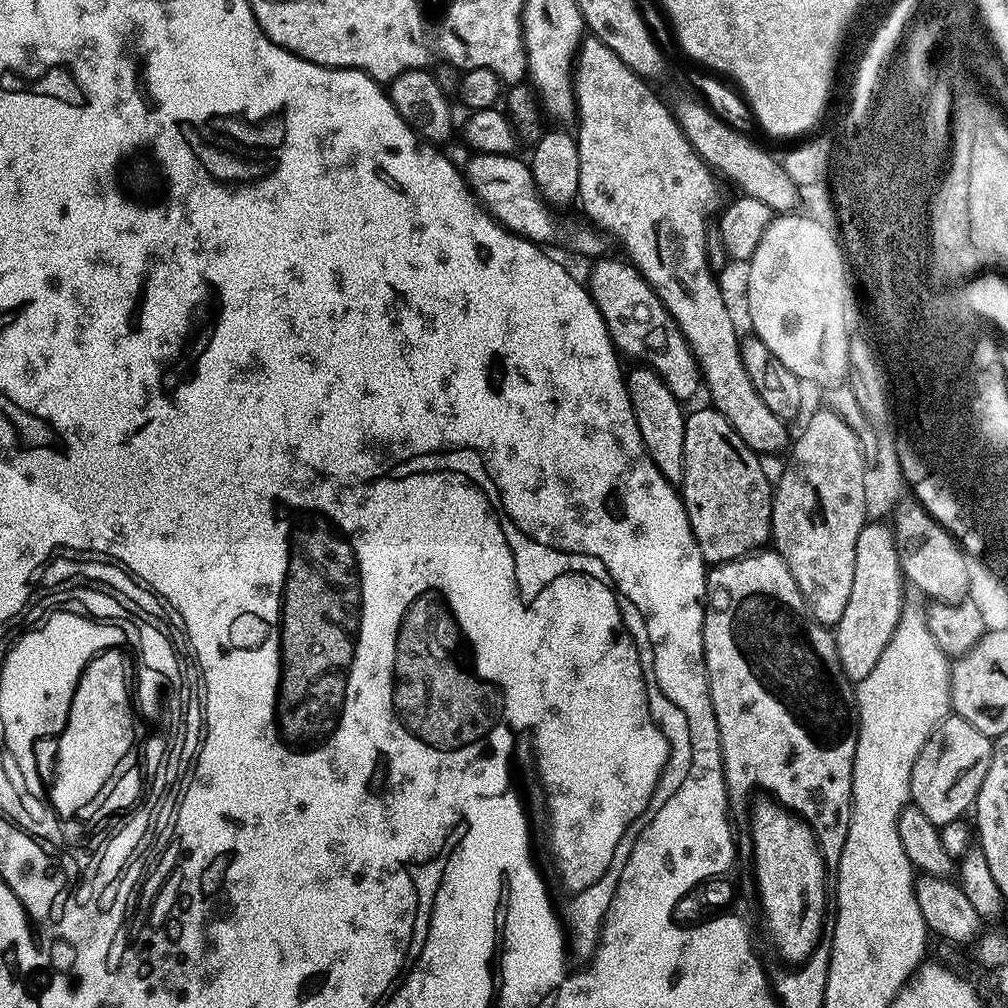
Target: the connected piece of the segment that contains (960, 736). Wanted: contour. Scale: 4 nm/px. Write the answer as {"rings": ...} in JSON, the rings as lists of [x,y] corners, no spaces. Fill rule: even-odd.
{"rings":[[[955,714],[945,716],[928,735],[928,741],[916,759],[916,767],[911,774],[911,803],[937,826],[961,819],[965,815],[963,812],[975,805],[982,778],[986,778],[986,770],[990,770],[993,743],[993,737],[970,726],[966,718]],[[932,769],[940,772],[932,772]]]}

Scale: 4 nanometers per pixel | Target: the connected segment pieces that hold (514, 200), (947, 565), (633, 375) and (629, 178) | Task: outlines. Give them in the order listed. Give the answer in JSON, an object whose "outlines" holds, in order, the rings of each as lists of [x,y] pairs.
{"outlines":[[[[477,152],[469,157],[469,160],[462,164],[464,178],[477,200],[503,228],[513,232],[515,236],[522,236],[541,246],[548,246],[551,240],[556,240],[560,236],[561,242],[566,247],[573,248],[584,256],[600,258],[607,253],[605,252],[607,239],[597,229],[590,226],[575,228],[572,224],[560,224],[559,218],[551,212],[553,209],[549,201],[540,195],[532,177],[531,167],[525,161],[523,164],[518,158],[519,155],[503,156]]],[[[914,500],[903,501],[894,512],[894,534],[898,539],[897,552],[900,555],[901,571],[911,585],[913,583],[920,591],[935,596],[932,597],[935,601],[957,605],[967,597],[970,565],[968,566],[965,556],[952,542],[918,541],[918,536],[922,532],[921,516],[924,516],[923,507]]],[[[632,366],[632,369],[627,369],[626,372],[626,383],[628,386],[628,397],[632,403],[632,409],[634,410],[634,418],[638,422],[638,434],[642,434],[642,442],[646,446],[646,450],[650,454],[650,458],[654,462],[654,466],[658,466],[658,470],[666,477],[667,480],[674,486],[683,485],[684,482],[684,422],[686,419],[686,412],[683,408],[681,401],[677,400],[676,395],[670,390],[670,386],[666,386],[666,382],[662,377],[658,375],[652,368],[647,366]]],[[[588,38],[580,45],[574,65],[575,115],[580,118],[580,132],[575,133],[580,171],[578,204],[584,207],[585,214],[601,233],[616,239],[628,251],[627,259],[644,275],[644,280],[656,291],[688,339],[688,347],[700,366],[703,385],[712,399],[709,400],[711,407],[721,412],[726,422],[734,426],[738,438],[758,454],[783,453],[783,448],[785,451],[790,444],[789,425],[780,420],[774,410],[769,410],[758,390],[754,390],[754,382],[750,382],[750,374],[746,374],[742,362],[741,337],[736,336],[732,312],[716,281],[719,279],[707,265],[708,212],[714,211],[720,200],[720,192],[716,189],[717,173],[697,154],[694,146],[690,146],[673,109],[669,105],[667,108],[644,84],[647,84],[645,77],[630,70],[630,66],[601,40]]]]}

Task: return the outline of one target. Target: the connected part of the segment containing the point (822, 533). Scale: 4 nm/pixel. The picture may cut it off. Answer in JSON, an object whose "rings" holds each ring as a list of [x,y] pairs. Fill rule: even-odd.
{"rings":[[[834,410],[828,412],[816,412],[808,420],[808,425],[800,432],[800,437],[795,437],[791,445],[792,461],[789,459],[784,466],[784,473],[779,481],[774,484],[774,495],[772,498],[772,534],[771,543],[775,551],[786,562],[794,582],[798,582],[798,590],[802,590],[802,598],[806,602],[808,612],[818,623],[825,626],[834,626],[848,615],[848,603],[850,602],[850,589],[854,586],[854,558],[856,557],[856,547],[858,546],[858,534],[862,534],[866,521],[869,519],[865,501],[864,473],[866,469],[866,459],[863,446],[860,444],[860,437],[857,432],[847,425],[846,421]]]}

